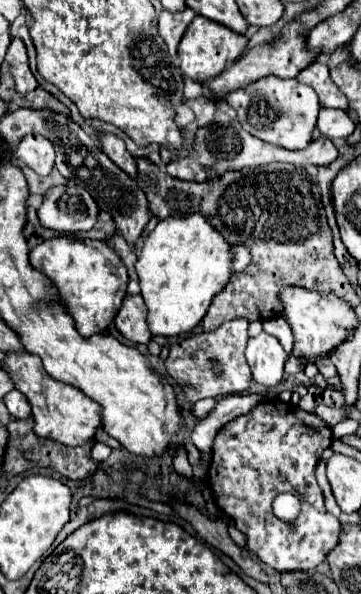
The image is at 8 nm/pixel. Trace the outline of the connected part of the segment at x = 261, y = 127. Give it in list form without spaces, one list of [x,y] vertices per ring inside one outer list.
[[[266,76],[254,84],[230,92],[226,102],[238,112],[238,122],[244,130],[268,144],[276,144],[286,150],[302,150],[312,142],[320,102],[316,92],[296,78],[282,80],[276,76]]]

